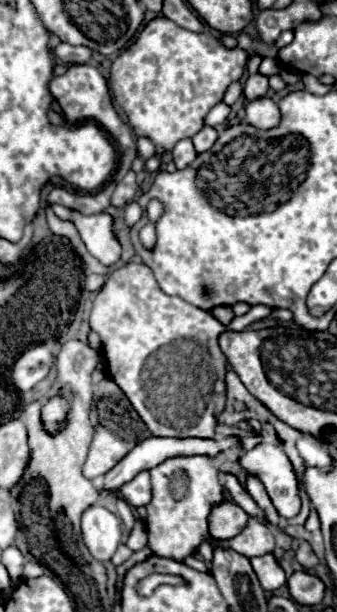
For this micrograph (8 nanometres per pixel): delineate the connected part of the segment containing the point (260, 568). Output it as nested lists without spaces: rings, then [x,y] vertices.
[[[274,555],[254,557],[250,563],[252,563],[252,569],[258,575],[258,581],[264,591],[276,591],[278,587],[282,587],[286,583],[284,571],[278,565],[278,561],[274,559]]]

